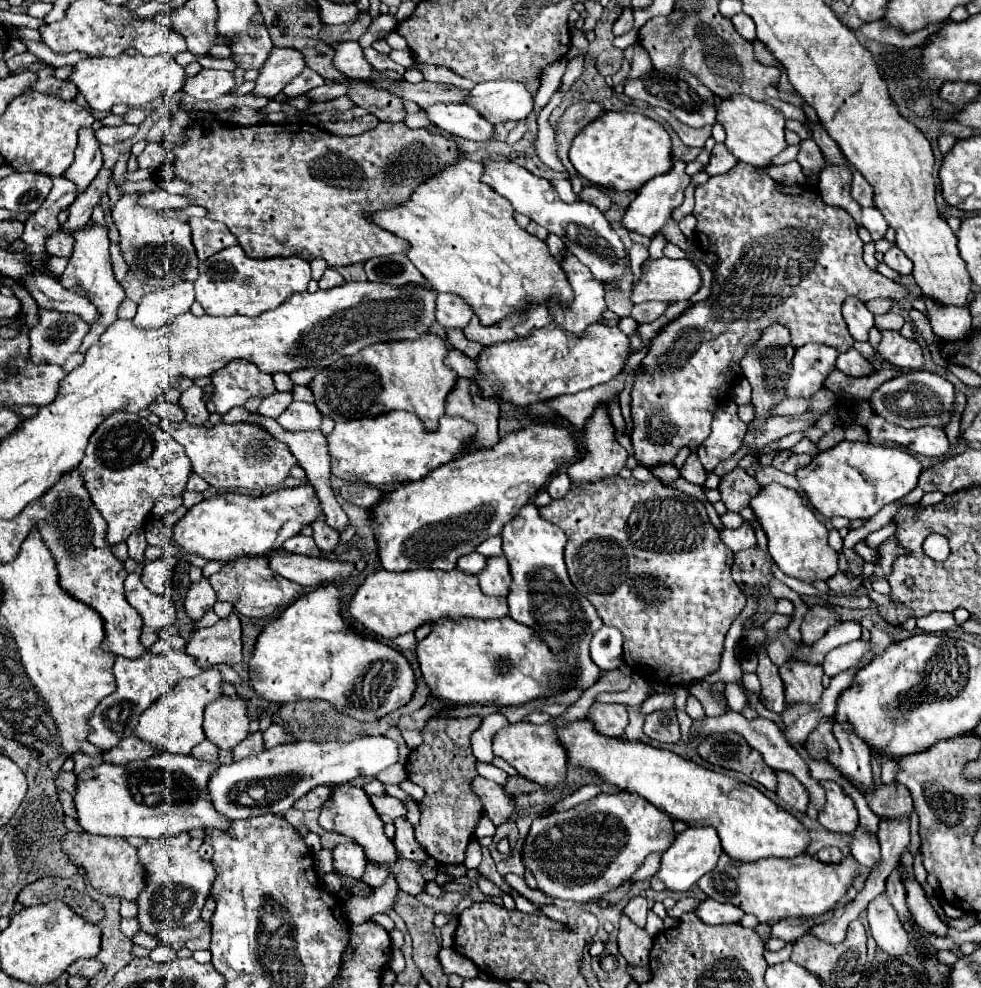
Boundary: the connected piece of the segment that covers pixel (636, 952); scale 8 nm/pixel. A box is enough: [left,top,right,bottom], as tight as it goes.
[618,916,652,966]

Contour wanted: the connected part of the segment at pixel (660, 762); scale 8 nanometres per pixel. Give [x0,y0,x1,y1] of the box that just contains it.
[556,718,808,862]

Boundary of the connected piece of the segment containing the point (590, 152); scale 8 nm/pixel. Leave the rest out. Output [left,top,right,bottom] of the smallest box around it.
[568,112,672,190]

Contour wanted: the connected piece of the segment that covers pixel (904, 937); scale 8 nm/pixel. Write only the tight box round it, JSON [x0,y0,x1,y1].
[868,894,910,956]

